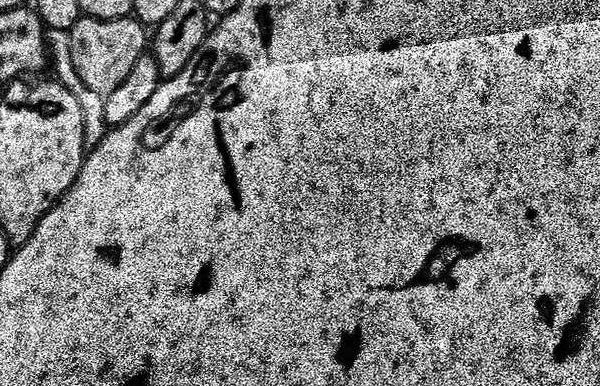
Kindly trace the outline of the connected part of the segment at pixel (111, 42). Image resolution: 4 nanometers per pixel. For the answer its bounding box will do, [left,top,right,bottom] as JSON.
[69,18,147,97]

